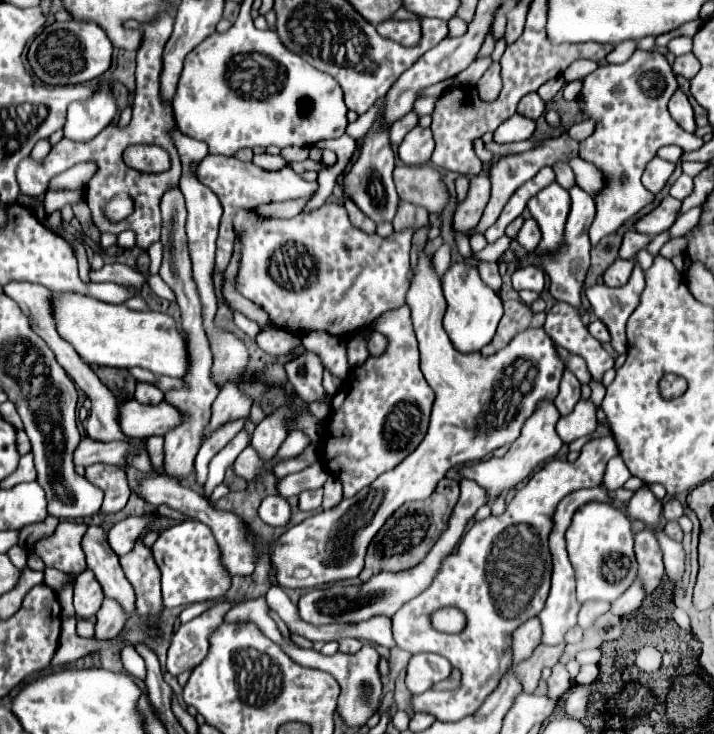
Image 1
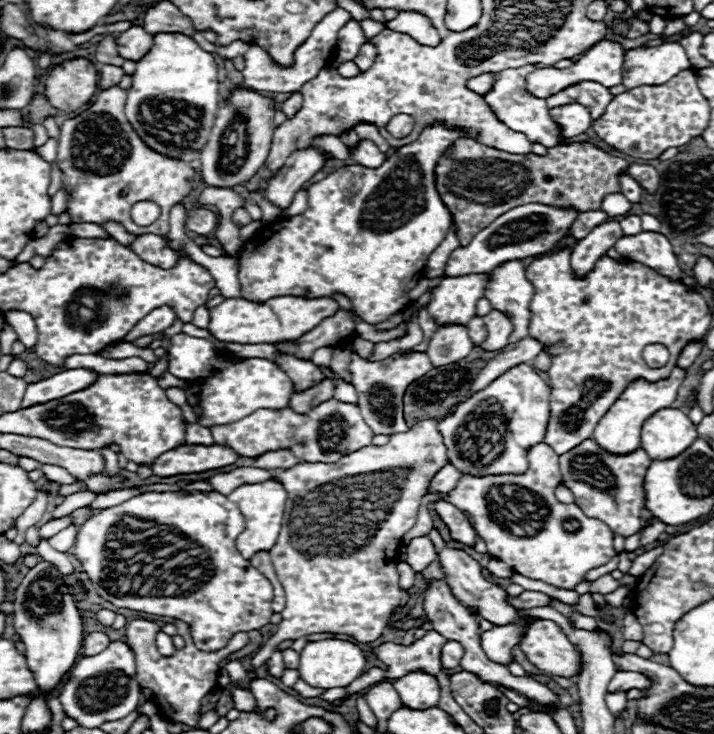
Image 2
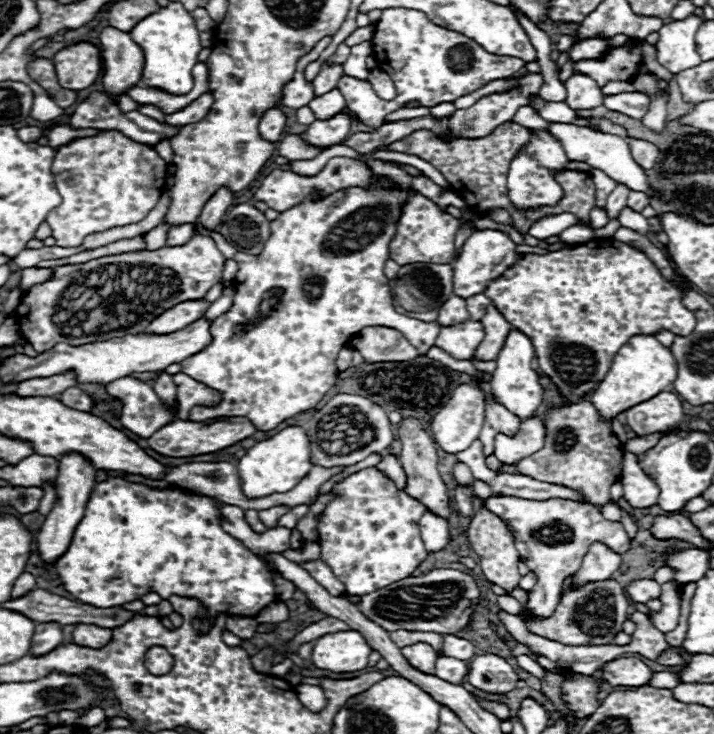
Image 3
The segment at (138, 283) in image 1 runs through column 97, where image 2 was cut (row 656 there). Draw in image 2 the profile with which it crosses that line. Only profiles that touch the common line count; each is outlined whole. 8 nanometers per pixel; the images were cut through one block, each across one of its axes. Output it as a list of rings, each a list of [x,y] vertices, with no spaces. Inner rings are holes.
[[[276,650],[276,652],[266,660],[266,668],[268,668],[268,674],[270,674],[270,676],[282,678],[284,662],[282,662],[282,652],[280,652],[280,650]]]

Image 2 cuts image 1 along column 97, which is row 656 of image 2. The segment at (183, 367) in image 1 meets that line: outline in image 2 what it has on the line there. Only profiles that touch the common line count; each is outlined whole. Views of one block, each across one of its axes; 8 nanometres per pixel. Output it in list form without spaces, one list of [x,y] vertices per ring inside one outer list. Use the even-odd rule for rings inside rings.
[[[330,638],[330,640],[308,642],[300,650],[298,672],[300,672],[300,678],[314,688],[344,688],[364,672],[364,666],[366,666],[364,652],[356,644]]]

